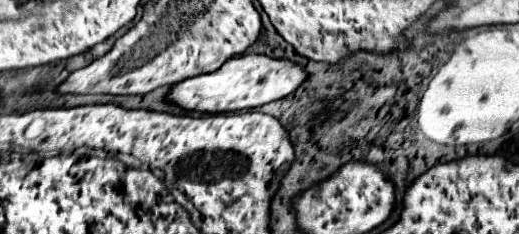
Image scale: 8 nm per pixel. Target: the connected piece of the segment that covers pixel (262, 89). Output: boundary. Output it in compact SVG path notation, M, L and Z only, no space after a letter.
M243 54L227 60L219 70L187 78L171 88L169 100L185 110L199 110L209 114L239 112L249 108L259 108L273 100L281 100L293 94L303 82L307 82L307 72L297 62L289 58L271 58L265 54Z

